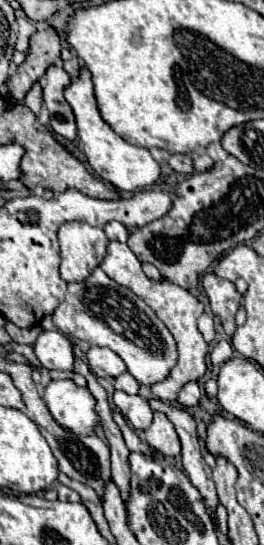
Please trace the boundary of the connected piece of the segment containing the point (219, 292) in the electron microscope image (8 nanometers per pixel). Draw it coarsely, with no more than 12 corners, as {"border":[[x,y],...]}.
{"border":[[202,277],[212,313],[224,331],[236,329],[234,315],[242,295],[234,283],[216,277]]}

